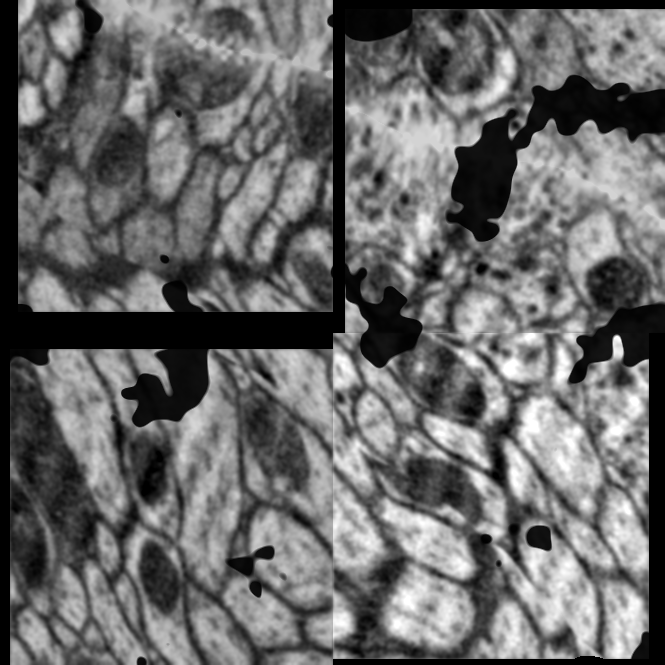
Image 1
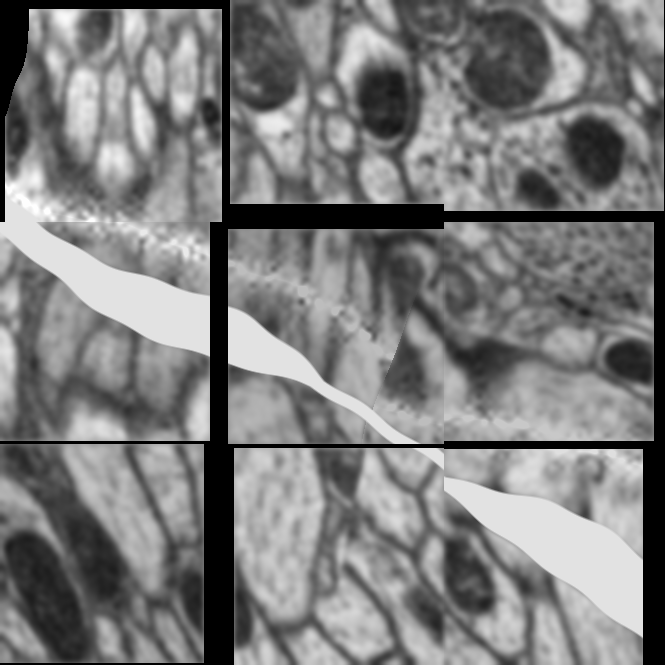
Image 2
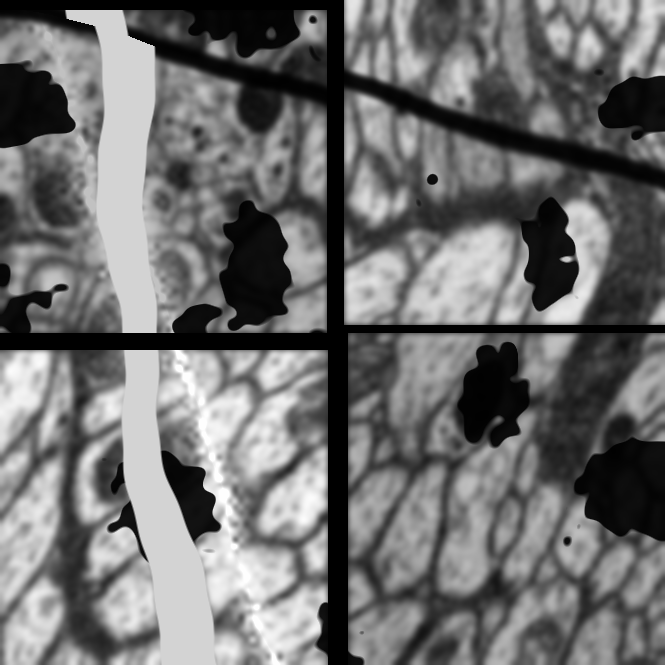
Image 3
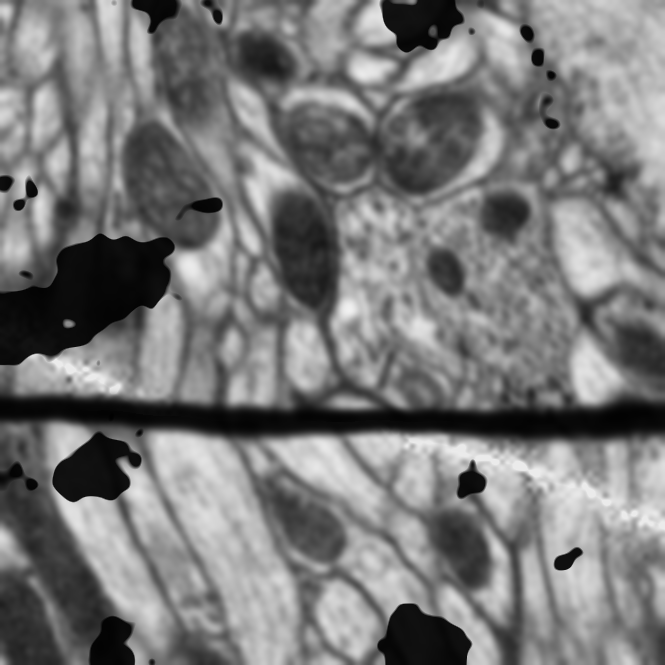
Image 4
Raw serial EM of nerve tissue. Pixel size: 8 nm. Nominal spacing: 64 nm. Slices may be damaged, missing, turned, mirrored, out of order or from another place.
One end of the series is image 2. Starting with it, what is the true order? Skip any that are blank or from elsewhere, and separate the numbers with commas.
2, 4, 1, 3

